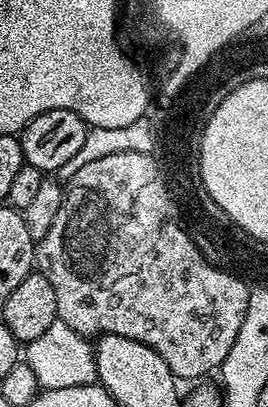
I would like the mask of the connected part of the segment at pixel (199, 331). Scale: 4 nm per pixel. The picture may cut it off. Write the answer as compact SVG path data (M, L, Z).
M102 155L100 163L94 159L94 163L86 163L86 167L79 169L66 182L62 207L58 207L50 231L38 242L58 299L58 320L87 339L113 333L146 343L146 347L166 359L166 367L170 367L177 379L207 378L204 377L207 373L215 374L219 370L226 355L230 355L230 347L234 347L234 339L238 339L242 319L246 319L250 285L244 282L247 280L243 276L218 271L201 261L188 238L168 217L168 201L164 201L164 188L159 187L157 169L144 167L147 158L132 161L138 163L130 163L134 171L144 171L144 175L152 177L100 177L104 169L112 175L112 163L118 163L114 155Z

